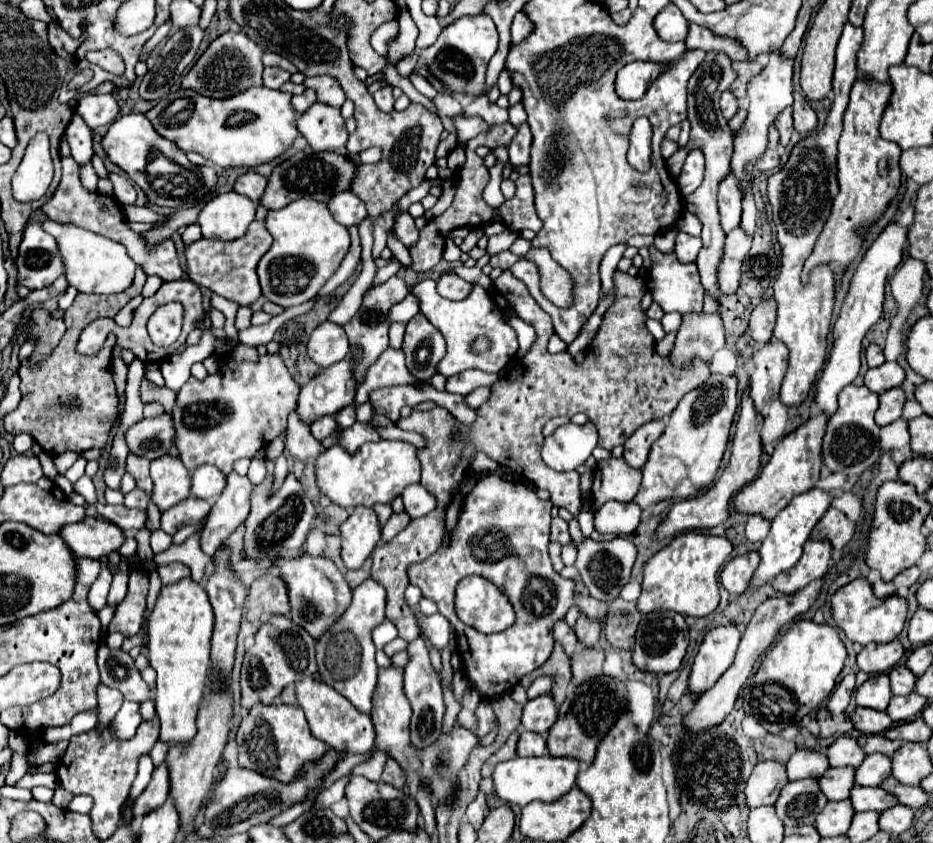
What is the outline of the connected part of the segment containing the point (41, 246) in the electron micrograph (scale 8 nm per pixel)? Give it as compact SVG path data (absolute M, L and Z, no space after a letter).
M30 223L20 243L16 259L18 283L30 289L48 287L62 275L62 257L58 257L58 243L52 235L42 231L40 223Z

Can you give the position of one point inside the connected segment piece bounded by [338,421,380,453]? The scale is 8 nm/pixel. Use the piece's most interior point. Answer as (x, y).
(352, 437)

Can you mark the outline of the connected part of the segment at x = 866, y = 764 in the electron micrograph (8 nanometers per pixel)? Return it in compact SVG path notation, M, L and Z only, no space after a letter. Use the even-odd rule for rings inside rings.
M870 755L856 767L856 785L878 787L886 777L890 777L892 761L886 755Z

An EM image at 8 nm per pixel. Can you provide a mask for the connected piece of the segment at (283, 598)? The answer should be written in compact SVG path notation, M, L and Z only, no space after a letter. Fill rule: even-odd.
M266 573L256 579L250 587L246 617L250 621L258 621L264 615L288 615L290 603L286 593L286 583L282 577Z

